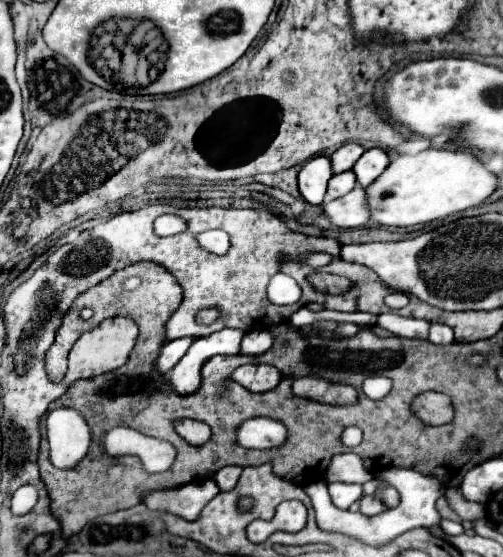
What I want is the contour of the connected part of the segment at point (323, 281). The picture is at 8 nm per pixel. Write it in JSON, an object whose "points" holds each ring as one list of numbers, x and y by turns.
{"points":[[313,272,309,276,309,282,313,284,313,288,327,292,327,294,341,294,341,292,347,292,351,288,351,282,347,278,325,274,325,272]]}

